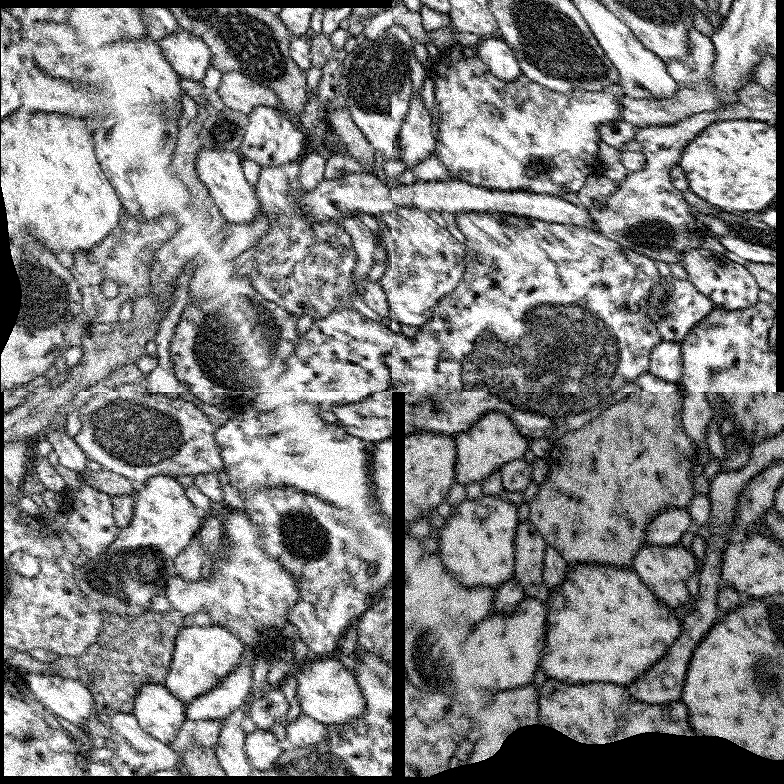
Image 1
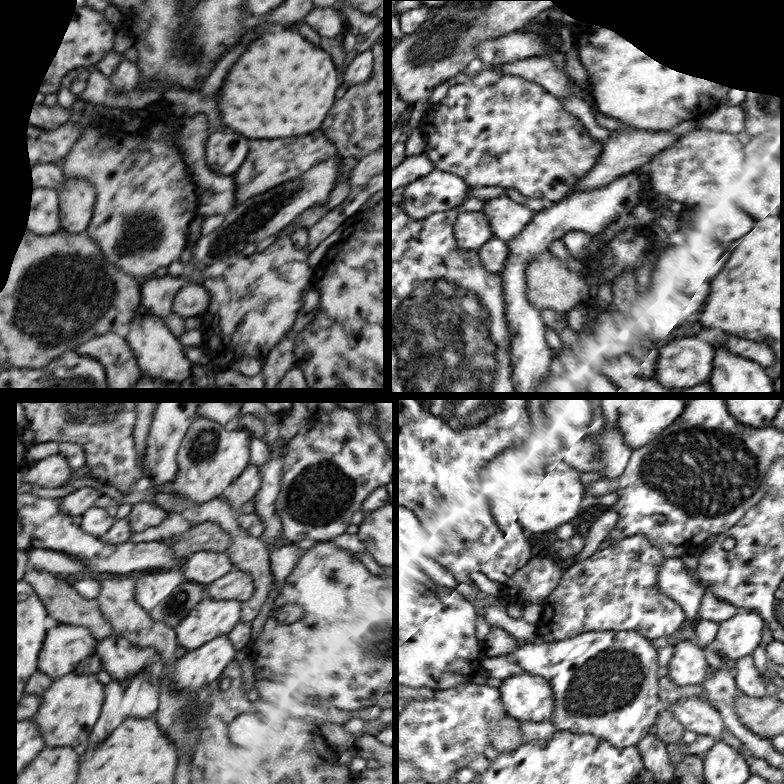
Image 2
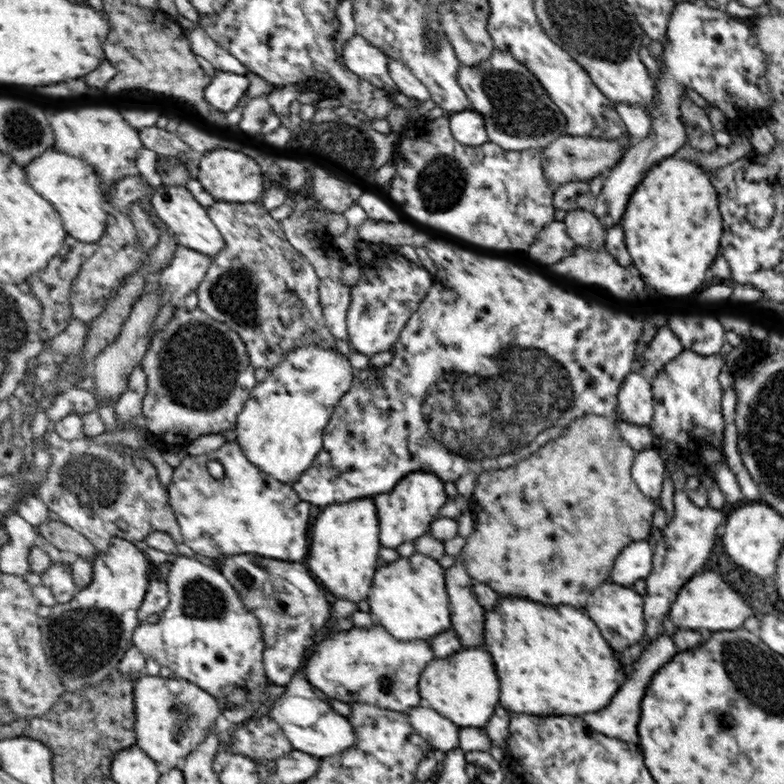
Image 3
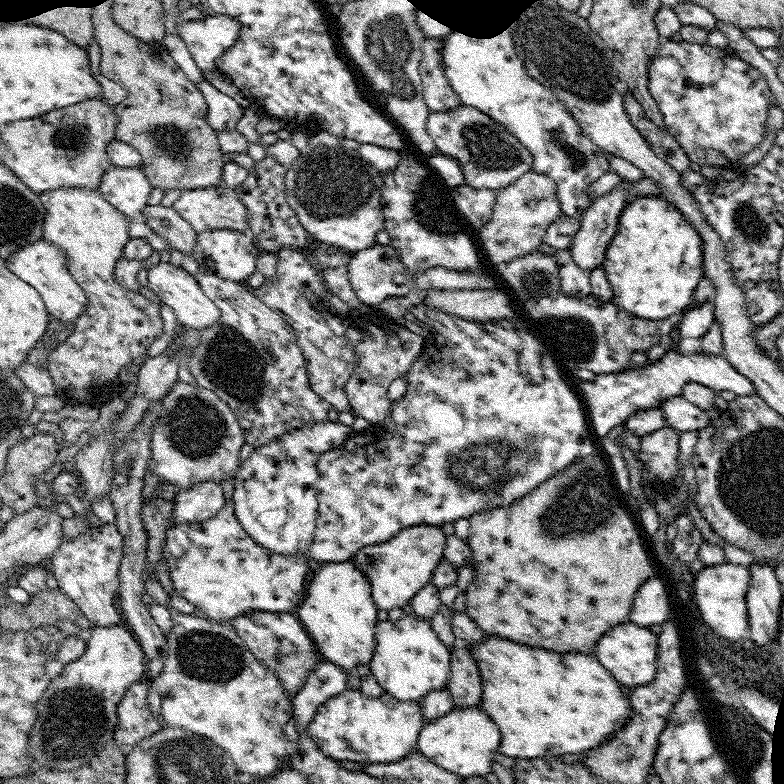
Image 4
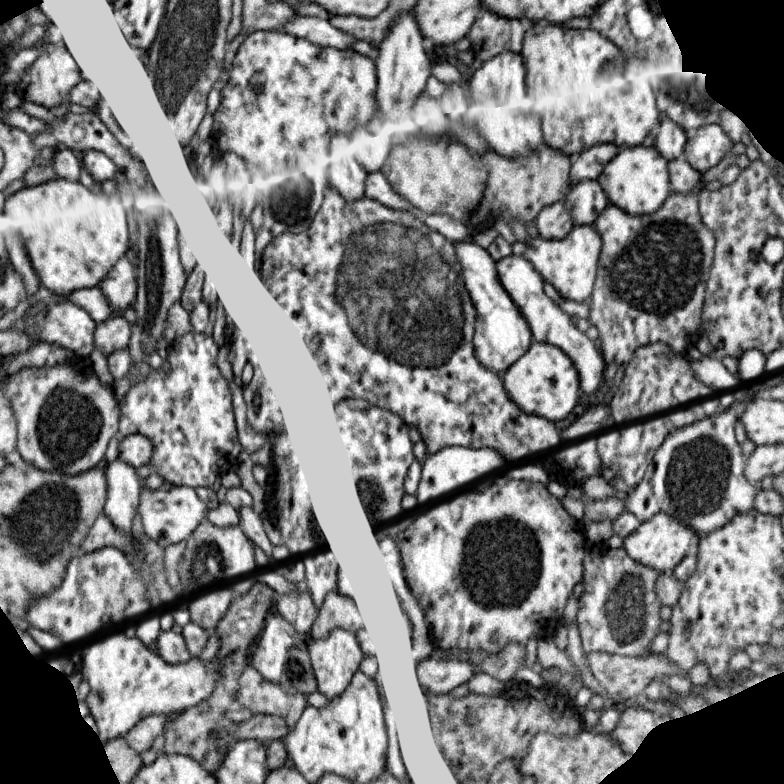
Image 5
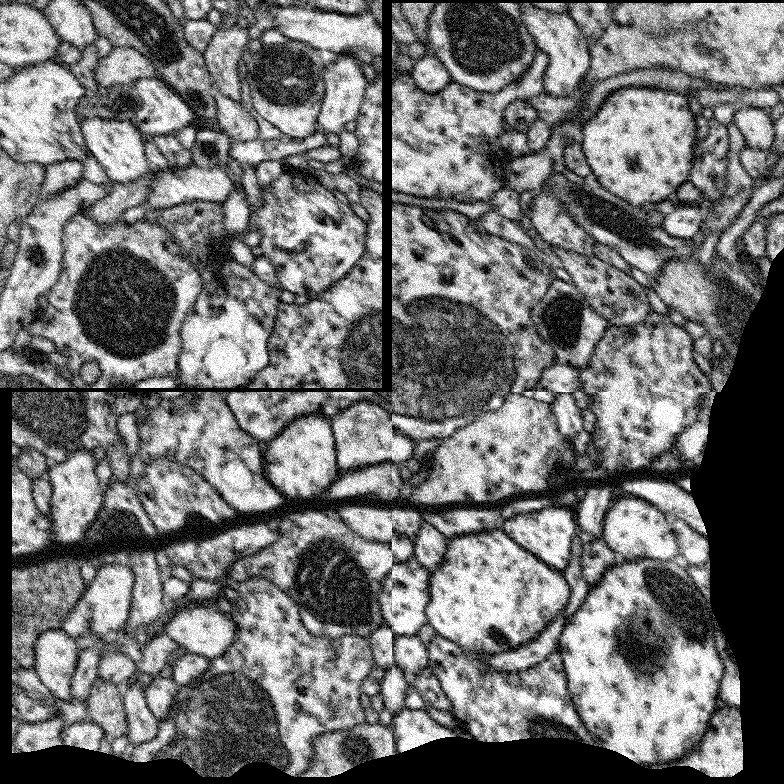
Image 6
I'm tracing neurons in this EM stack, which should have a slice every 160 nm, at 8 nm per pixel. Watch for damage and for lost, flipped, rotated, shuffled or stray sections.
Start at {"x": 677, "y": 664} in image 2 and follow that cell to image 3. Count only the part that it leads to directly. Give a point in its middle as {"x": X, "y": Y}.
{"x": 173, "y": 716}

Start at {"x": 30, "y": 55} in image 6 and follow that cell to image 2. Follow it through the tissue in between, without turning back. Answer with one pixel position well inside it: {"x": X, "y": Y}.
{"x": 68, "y": 714}

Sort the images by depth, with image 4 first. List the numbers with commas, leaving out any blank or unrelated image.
4, 3, 1, 6, 5, 2

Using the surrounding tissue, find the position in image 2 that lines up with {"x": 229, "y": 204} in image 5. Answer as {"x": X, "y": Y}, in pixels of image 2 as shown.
{"x": 376, "y": 164}

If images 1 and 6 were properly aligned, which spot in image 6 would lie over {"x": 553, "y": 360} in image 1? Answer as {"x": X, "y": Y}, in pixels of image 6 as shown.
{"x": 447, "y": 363}

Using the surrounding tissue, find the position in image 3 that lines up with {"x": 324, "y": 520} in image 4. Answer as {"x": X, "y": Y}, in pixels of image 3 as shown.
{"x": 326, "y": 466}

